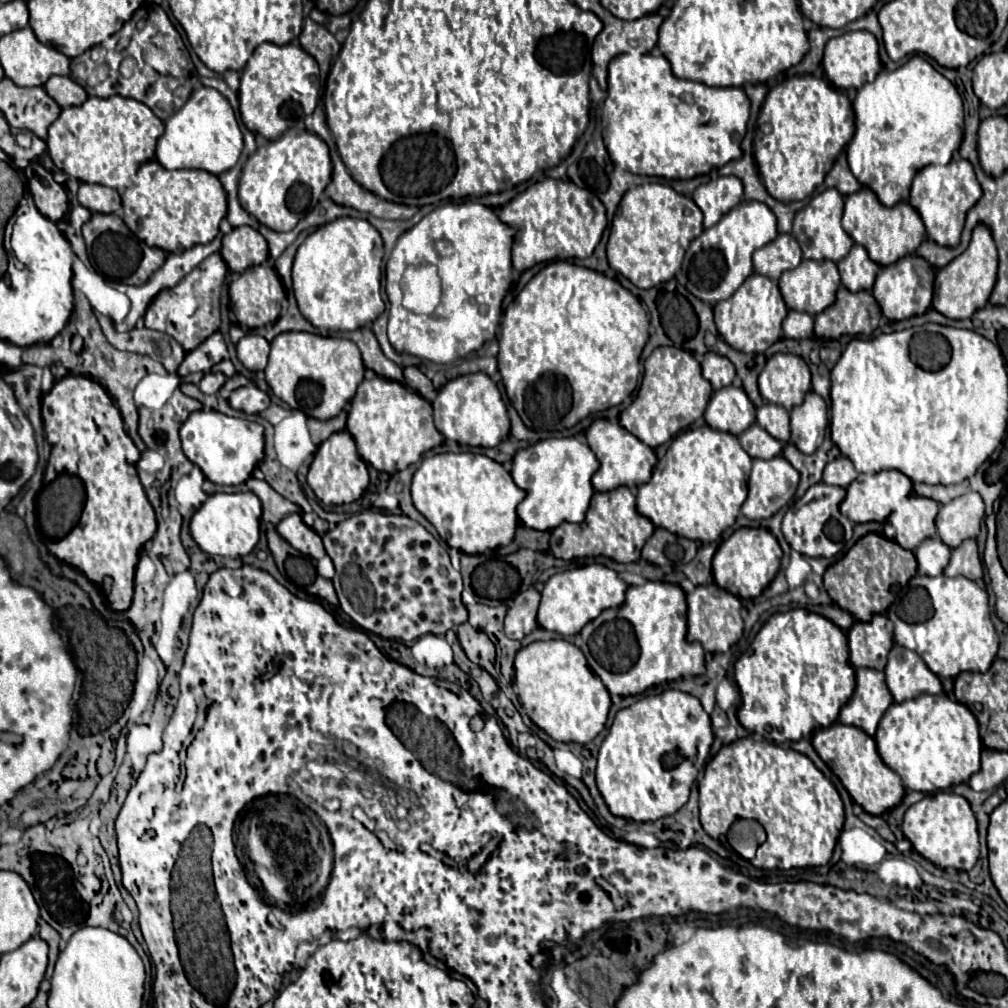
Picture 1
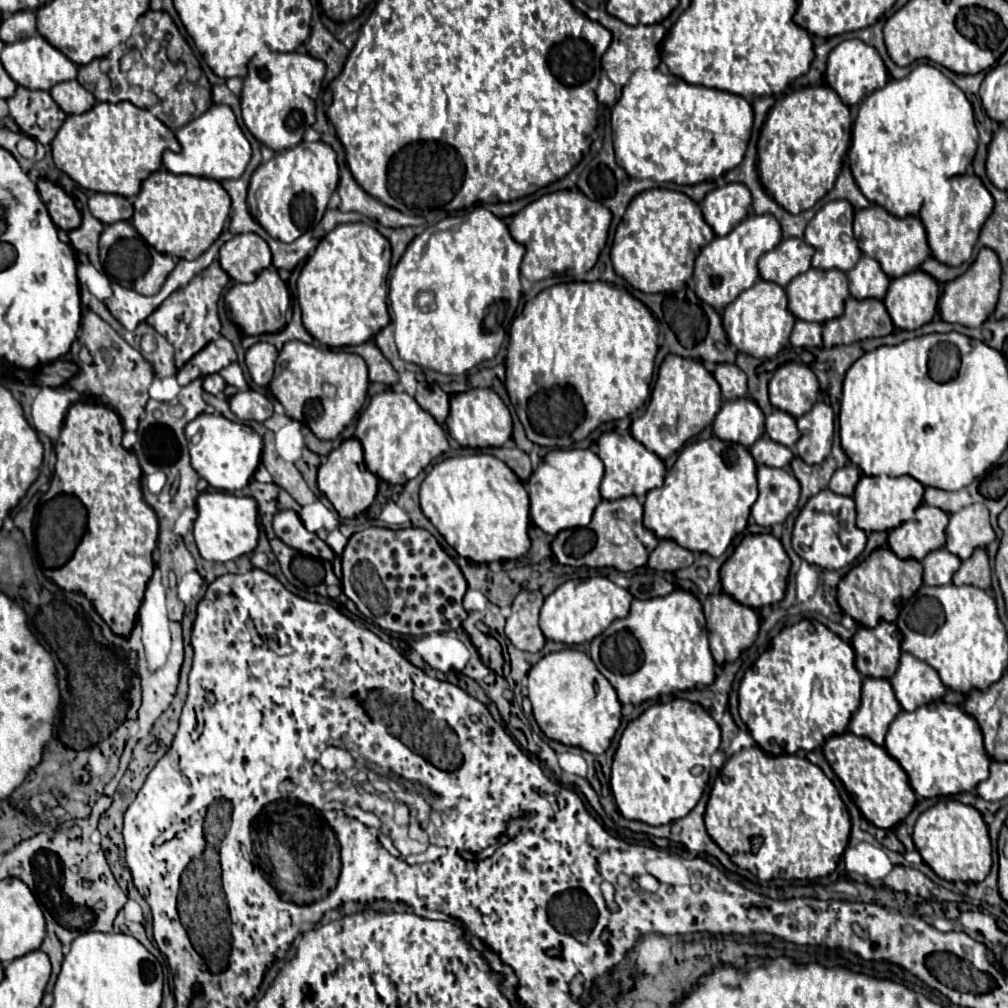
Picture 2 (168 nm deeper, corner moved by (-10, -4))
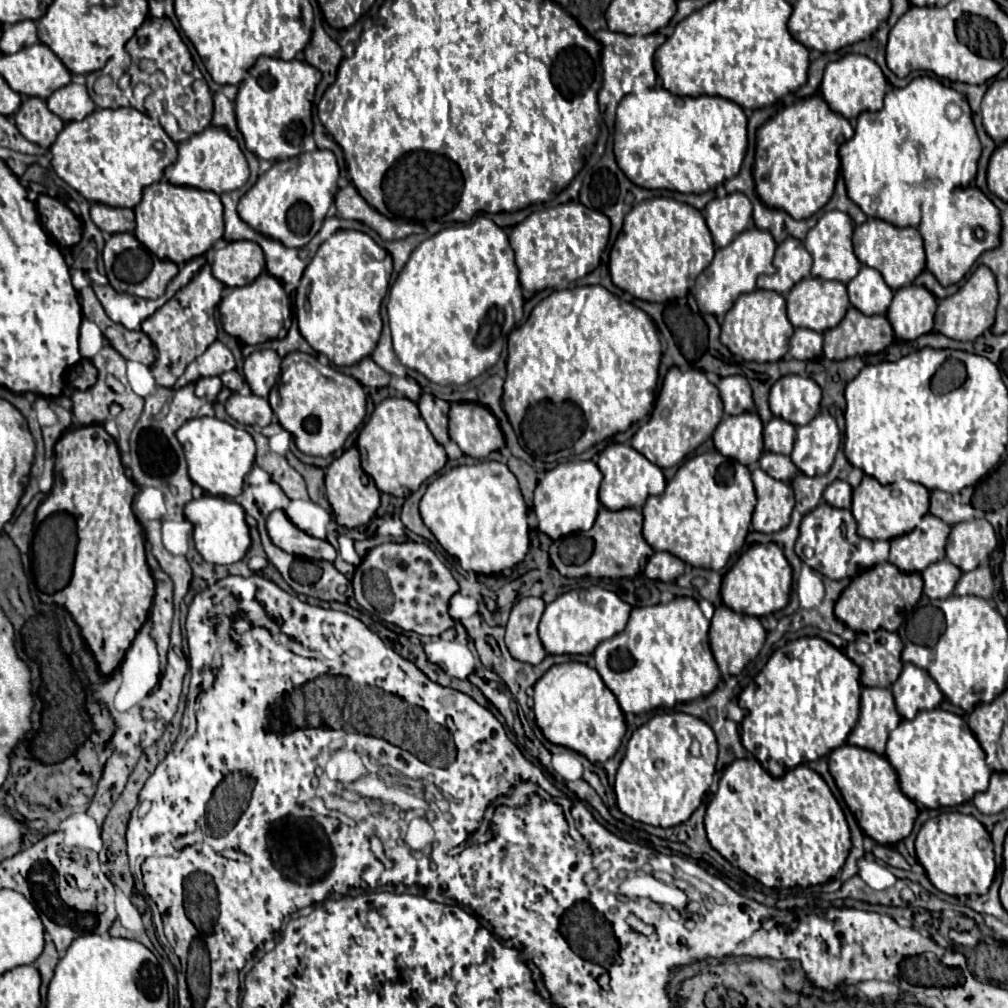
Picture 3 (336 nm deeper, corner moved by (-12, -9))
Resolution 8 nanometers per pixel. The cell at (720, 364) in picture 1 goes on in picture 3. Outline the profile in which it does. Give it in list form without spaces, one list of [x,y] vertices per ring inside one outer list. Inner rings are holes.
[[[726,376],[718,382],[720,398],[724,402],[724,412],[730,416],[742,414],[742,412],[754,412],[754,400],[752,400],[752,388],[748,386],[748,380],[744,376]]]

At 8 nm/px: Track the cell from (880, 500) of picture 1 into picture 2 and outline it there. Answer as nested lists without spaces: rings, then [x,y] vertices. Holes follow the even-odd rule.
[[[878,475],[878,477],[862,477],[858,481],[856,491],[854,491],[854,501],[856,501],[856,525],[864,533],[872,531],[890,531],[898,527],[900,523],[908,521],[914,515],[914,509],[922,503],[922,493],[924,485],[920,481],[914,481],[914,477],[888,477],[888,475]]]

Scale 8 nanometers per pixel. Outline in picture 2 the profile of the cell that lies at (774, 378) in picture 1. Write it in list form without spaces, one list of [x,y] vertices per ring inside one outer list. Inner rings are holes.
[[[786,363],[778,367],[768,389],[770,403],[792,417],[808,413],[818,399],[818,379],[810,367],[800,363]]]

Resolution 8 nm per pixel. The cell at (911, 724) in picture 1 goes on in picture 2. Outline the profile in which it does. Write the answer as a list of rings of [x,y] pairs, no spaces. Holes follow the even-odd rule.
[[[932,701],[914,711],[900,711],[888,729],[884,747],[908,773],[910,785],[920,797],[946,797],[972,791],[988,777],[990,757],[984,749],[982,731],[976,719],[958,705]]]

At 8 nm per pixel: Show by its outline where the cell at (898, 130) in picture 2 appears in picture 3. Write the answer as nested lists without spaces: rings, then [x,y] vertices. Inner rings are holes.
[[[928,76],[914,78],[906,88],[892,88],[880,112],[860,114],[854,136],[838,150],[848,198],[870,218],[917,230],[922,212],[934,202],[934,192],[968,188],[980,154],[966,98]],[[952,102],[962,108],[958,120],[946,118],[946,106]]]

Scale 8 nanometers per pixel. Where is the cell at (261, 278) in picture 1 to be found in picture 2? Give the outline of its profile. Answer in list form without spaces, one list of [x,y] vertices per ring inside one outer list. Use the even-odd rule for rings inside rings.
[[[274,267],[264,269],[254,283],[238,283],[226,293],[226,303],[232,313],[232,321],[244,329],[246,335],[278,333],[286,325],[285,314],[290,307],[291,296],[288,285],[280,279]]]

